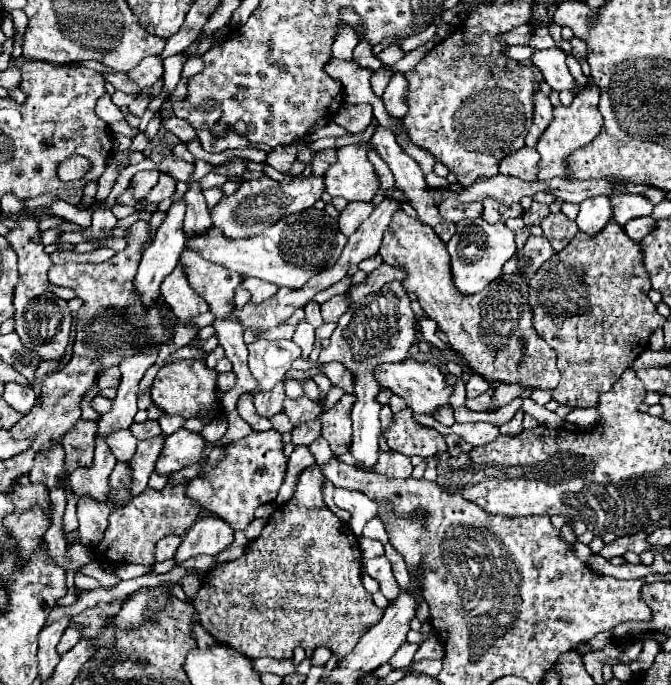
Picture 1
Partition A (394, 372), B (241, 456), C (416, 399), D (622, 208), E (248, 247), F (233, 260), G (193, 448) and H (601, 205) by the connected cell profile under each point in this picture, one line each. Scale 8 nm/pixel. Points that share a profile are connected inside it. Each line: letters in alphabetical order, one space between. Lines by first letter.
A C
B
D
E F
G
H

